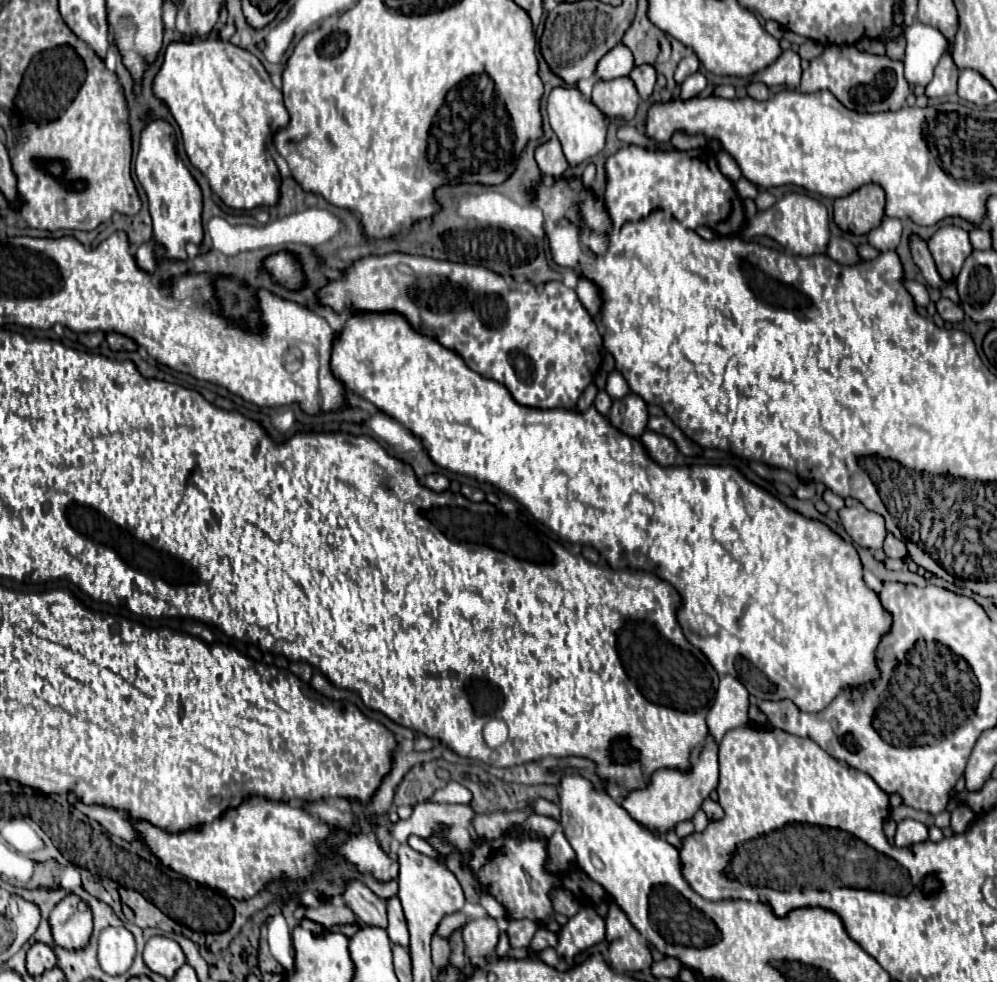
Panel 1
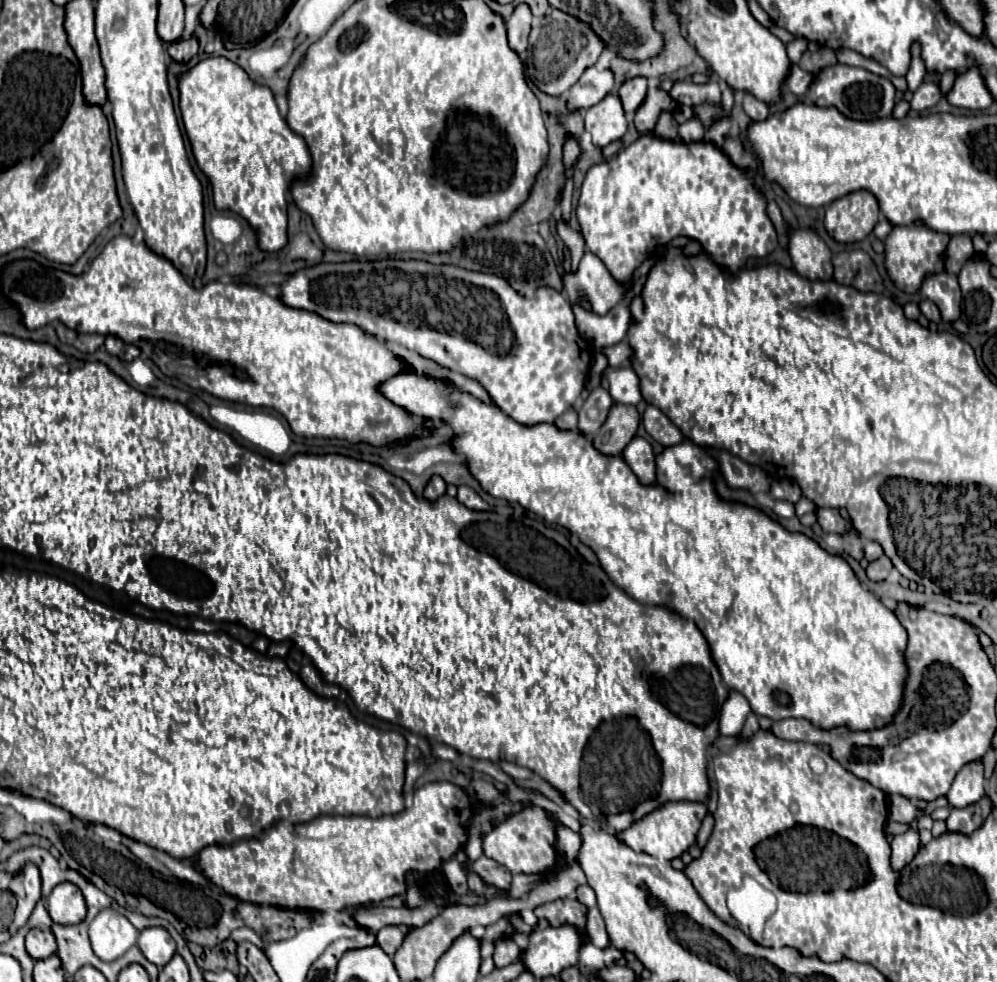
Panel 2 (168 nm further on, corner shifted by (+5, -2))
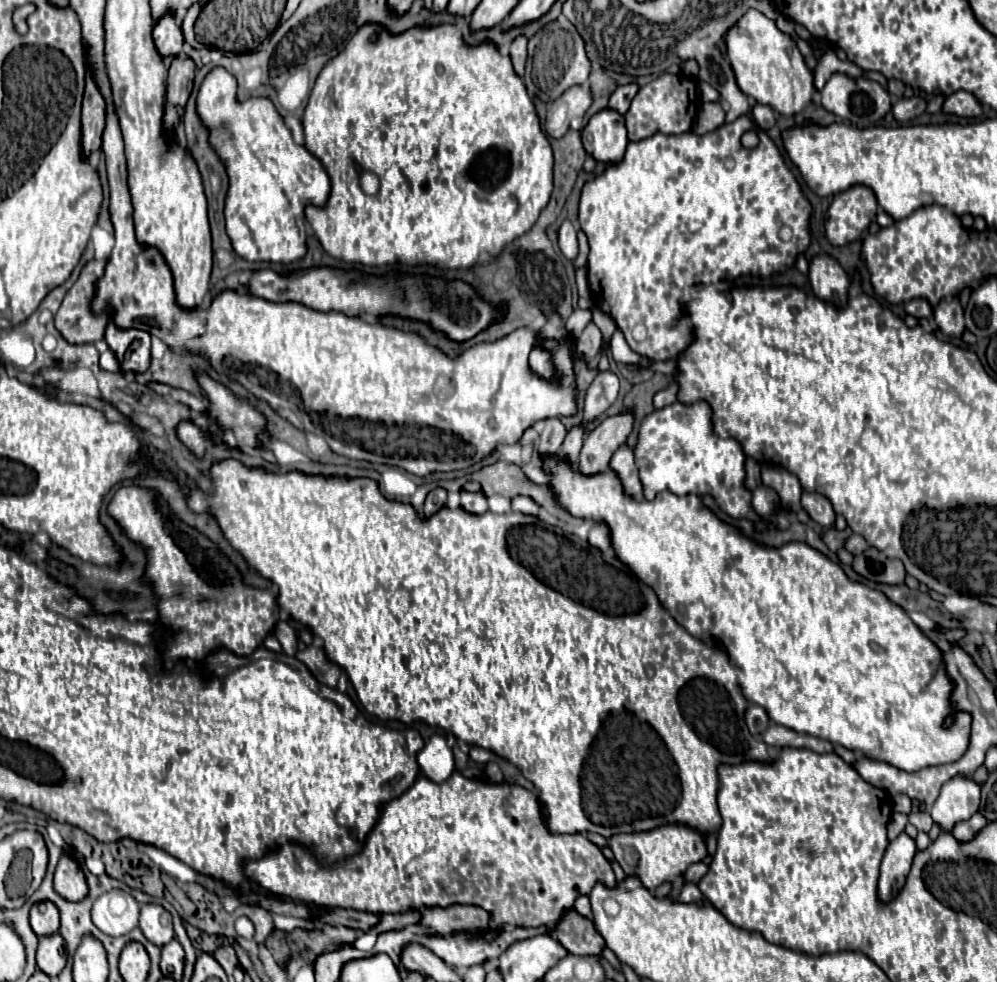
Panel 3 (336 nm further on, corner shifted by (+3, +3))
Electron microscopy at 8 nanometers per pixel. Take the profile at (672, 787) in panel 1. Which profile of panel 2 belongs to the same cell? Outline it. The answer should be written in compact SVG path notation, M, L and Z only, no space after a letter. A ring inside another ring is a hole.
M668 801L664 803L664 807L658 807L656 811L644 815L644 819L632 823L632 827L628 827L626 831L618 833L618 837L634 851L644 851L670 861L674 857L680 857L696 841L696 833L706 813L708 807L700 801Z

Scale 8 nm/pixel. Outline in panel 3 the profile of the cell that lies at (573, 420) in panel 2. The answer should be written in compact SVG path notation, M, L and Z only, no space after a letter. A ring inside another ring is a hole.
M550 418L544 422L544 430L536 444L536 453L540 455L555 455L558 454L562 442L566 438L566 430L562 426L562 422L558 418Z

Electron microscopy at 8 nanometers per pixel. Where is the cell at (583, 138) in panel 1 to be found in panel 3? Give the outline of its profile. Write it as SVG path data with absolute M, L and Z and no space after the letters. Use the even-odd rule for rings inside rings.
M564 220L560 230L558 230L558 246L562 250L562 254L568 260L574 260L578 254L578 238L576 238L576 230L570 224L570 220Z

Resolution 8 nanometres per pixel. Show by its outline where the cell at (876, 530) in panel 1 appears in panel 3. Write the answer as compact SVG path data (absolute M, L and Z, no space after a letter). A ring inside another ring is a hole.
M802 490L802 508L810 514L812 520L816 520L820 526L830 526L834 522L834 508L830 506L828 498L824 498L818 492Z

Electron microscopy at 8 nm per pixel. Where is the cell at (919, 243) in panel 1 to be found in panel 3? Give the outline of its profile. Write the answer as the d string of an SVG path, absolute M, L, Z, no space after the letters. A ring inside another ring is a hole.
M958 298L942 300L940 306L934 312L934 318L936 318L936 322L938 322L938 326L944 334L956 336L956 338L962 336L962 332L964 332L964 314L962 314Z

